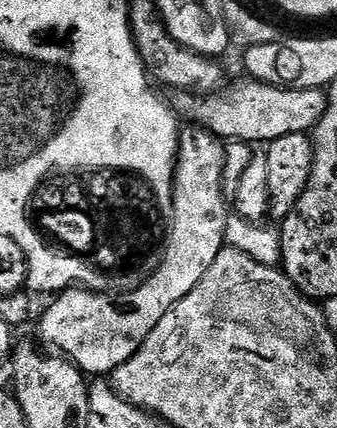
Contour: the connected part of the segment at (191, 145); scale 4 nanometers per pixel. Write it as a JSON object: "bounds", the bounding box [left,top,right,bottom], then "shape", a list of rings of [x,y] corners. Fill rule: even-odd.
{"bounds":[40,130,230,376],"shape":[[[209,130],[180,131],[177,139],[177,164],[173,168],[173,223],[169,226],[169,247],[164,247],[157,270],[133,290],[114,296],[99,294],[93,288],[61,291],[40,315],[41,338],[47,345],[57,345],[86,376],[109,376],[118,370],[155,332],[155,324],[207,276],[215,256],[226,249],[225,233],[230,207],[223,196],[225,147],[222,139]]]}

